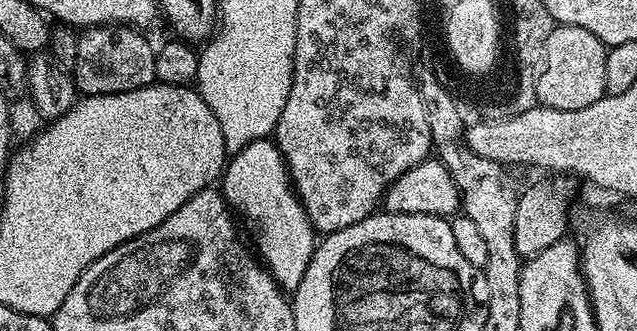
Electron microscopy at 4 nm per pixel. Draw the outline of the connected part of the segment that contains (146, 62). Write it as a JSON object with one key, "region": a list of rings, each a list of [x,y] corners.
{"region":[[[123,24],[87,27],[78,37],[75,89],[81,95],[130,92],[156,82],[156,50],[139,29]]]}

